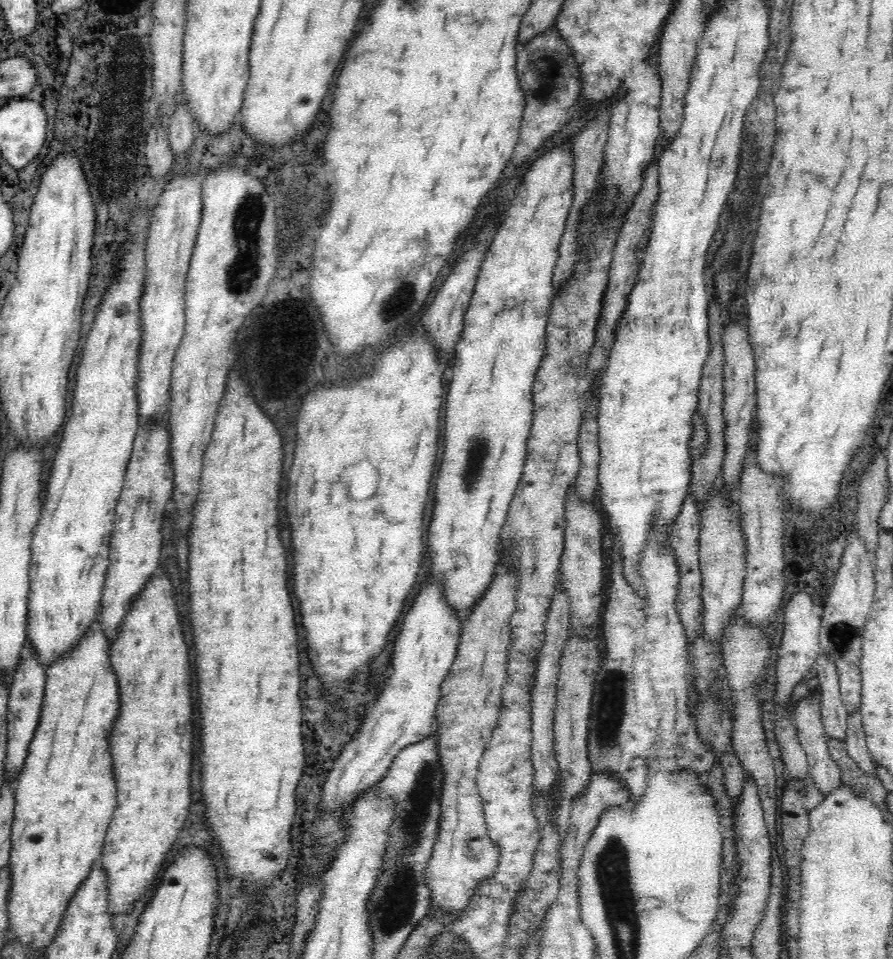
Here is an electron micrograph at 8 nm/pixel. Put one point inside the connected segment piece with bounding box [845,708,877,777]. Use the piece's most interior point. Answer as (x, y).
(856, 742)

